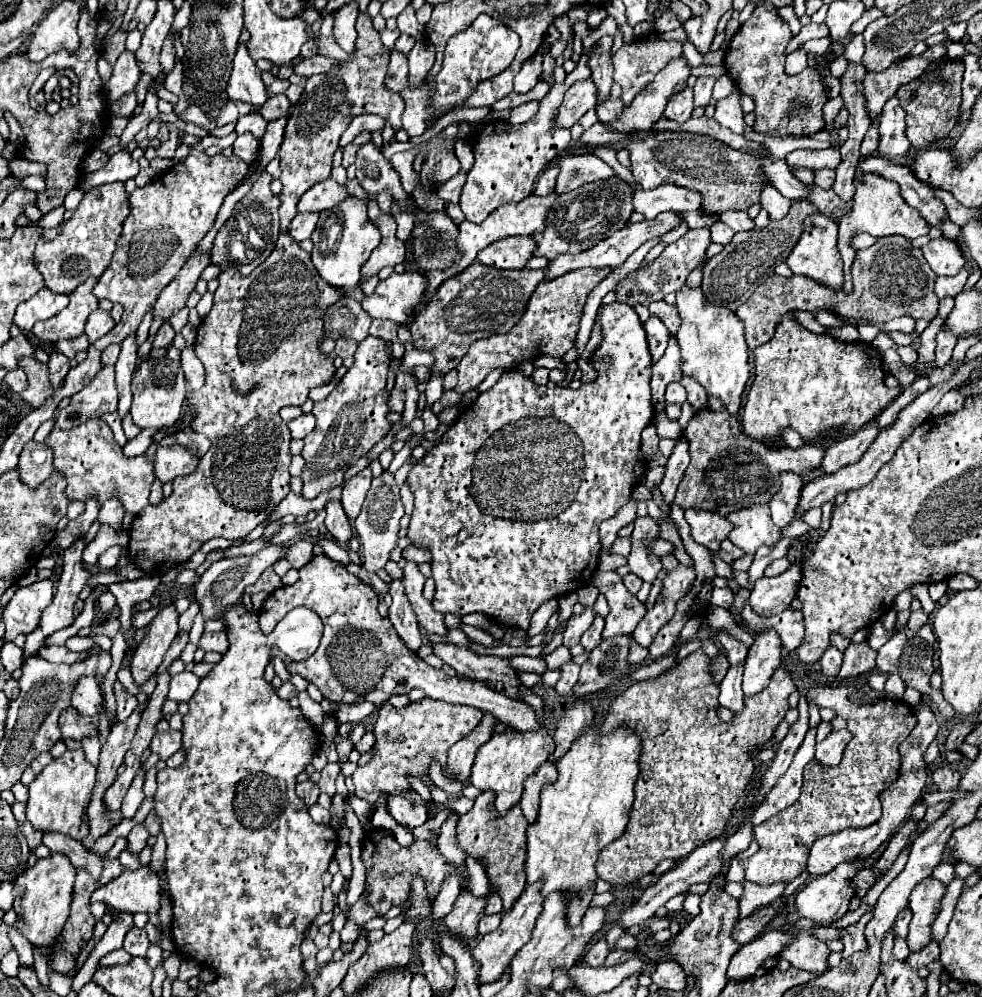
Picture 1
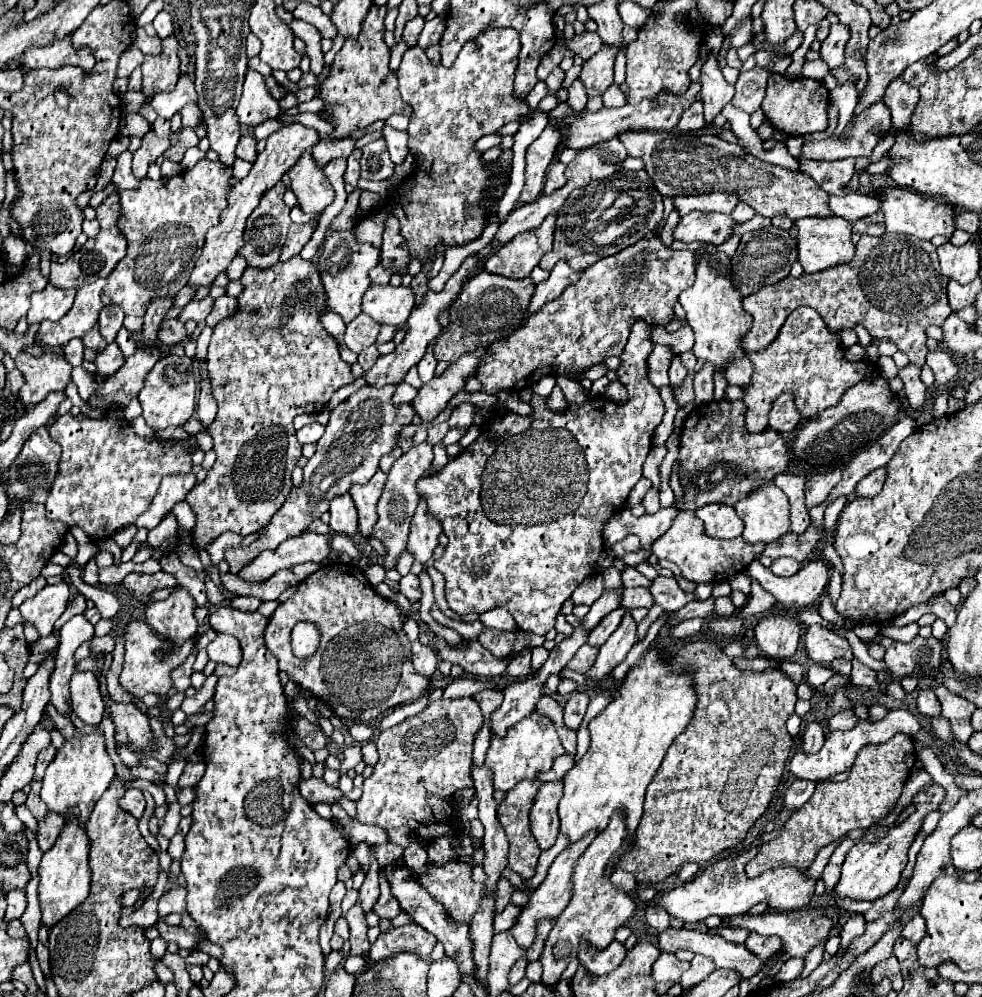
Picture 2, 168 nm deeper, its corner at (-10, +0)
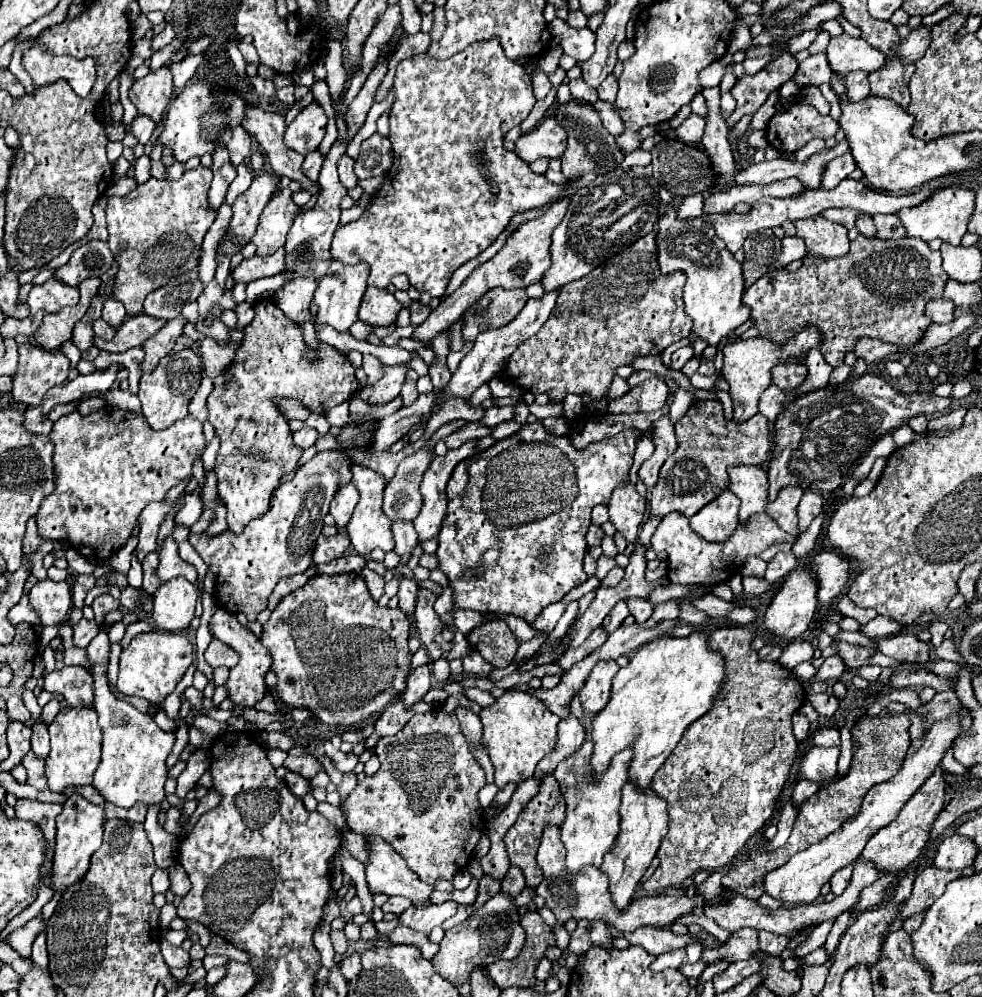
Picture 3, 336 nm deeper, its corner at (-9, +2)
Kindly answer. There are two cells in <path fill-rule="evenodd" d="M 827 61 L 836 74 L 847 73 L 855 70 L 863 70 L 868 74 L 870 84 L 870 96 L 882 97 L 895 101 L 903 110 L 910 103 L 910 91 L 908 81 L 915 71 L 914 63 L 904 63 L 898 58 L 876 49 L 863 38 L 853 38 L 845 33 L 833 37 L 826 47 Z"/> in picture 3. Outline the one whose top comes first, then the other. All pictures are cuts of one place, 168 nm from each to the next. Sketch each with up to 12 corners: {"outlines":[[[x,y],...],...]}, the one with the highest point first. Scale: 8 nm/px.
{"outlines":[[[845,33],[829,41],[836,74],[882,69],[890,57],[863,38]],[[890,56],[868,74],[870,96],[906,110],[914,63]]]}

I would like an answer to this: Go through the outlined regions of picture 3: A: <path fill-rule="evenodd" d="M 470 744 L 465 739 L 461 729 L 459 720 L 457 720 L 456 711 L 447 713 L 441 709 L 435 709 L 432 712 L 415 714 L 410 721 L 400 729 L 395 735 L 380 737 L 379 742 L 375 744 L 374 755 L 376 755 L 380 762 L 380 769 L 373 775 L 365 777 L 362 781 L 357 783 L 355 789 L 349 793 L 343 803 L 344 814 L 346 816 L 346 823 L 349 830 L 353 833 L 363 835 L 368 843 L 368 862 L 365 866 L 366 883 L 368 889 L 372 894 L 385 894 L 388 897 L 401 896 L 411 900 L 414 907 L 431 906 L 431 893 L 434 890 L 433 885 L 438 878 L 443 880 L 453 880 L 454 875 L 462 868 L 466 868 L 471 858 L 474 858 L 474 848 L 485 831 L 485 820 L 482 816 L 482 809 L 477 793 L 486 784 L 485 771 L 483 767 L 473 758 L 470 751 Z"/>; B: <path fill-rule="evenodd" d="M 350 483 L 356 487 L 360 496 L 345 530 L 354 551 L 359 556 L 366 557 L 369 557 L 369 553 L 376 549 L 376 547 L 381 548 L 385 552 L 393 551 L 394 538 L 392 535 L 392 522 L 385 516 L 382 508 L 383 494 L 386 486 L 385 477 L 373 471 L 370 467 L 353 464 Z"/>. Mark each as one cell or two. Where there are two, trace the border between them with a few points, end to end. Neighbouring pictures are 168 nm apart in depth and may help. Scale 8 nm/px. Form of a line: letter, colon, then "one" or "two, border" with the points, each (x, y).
A: two, border (363, 835), (371, 833), (380, 836), (413, 872), (423, 881), (431, 884)
B: one

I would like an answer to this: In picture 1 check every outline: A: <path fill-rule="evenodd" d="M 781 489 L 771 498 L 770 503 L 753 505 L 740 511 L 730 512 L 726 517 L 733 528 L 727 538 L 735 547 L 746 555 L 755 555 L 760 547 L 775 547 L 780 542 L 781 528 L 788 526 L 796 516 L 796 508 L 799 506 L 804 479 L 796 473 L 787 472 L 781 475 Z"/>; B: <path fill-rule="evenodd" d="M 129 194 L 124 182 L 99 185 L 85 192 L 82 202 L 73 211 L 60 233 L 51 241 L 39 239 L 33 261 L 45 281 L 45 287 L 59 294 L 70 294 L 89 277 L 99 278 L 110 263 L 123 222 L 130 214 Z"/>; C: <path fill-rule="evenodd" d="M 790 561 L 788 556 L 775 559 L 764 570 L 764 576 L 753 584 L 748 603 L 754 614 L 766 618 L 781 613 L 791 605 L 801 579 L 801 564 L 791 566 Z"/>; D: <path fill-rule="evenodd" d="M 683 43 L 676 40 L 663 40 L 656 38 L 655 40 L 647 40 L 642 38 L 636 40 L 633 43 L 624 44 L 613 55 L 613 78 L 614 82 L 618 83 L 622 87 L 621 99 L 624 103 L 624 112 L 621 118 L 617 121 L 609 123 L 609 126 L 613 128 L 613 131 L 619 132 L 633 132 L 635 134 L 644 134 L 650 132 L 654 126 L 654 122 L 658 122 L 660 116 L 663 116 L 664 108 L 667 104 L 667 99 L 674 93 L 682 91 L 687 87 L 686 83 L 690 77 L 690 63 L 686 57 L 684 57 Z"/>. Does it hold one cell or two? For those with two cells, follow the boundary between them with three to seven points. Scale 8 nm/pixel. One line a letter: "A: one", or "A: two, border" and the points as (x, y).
A: two, border (768, 504), (771, 519), (780, 528)
B: one
C: two, border (790, 565), (776, 576), (764, 576)
D: two, border (682, 55), (680, 54), (672, 58), (655, 75), (647, 87), (629, 105), (625, 106)

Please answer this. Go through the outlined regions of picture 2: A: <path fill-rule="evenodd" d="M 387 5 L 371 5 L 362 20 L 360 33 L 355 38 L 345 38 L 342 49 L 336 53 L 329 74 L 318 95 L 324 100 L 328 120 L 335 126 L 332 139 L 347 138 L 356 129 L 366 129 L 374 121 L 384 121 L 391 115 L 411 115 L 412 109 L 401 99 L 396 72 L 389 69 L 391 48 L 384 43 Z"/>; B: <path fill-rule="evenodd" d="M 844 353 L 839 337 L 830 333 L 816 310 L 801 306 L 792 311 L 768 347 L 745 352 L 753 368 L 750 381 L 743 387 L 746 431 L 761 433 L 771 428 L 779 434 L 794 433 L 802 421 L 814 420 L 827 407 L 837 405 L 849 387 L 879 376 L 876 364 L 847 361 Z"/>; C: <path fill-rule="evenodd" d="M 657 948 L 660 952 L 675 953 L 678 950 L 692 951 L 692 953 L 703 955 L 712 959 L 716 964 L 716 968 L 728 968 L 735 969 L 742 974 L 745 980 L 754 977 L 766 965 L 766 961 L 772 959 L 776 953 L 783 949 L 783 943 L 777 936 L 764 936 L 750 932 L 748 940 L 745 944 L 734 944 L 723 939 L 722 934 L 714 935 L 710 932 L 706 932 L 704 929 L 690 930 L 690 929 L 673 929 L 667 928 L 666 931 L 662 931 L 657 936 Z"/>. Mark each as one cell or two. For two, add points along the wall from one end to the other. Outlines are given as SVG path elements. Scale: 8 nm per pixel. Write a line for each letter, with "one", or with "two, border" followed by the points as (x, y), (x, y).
A: one
B: two, border (803, 420), (795, 408), (793, 394), (784, 391), (767, 412), (768, 427)
C: two, border (745, 944), (746, 947), (765, 961)

